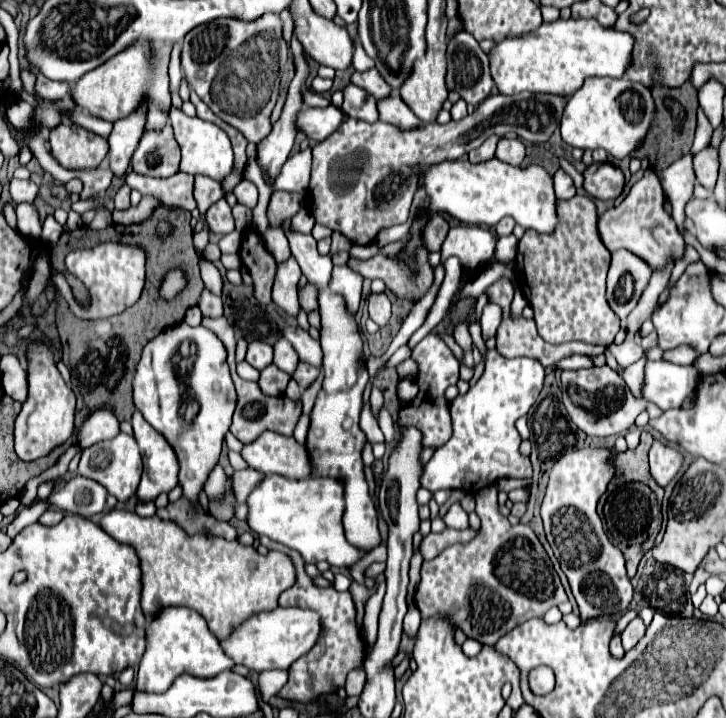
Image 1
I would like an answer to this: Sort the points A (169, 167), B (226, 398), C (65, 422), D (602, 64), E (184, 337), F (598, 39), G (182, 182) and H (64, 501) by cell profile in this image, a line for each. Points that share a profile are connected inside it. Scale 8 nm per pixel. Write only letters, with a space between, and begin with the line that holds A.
A
B E
C
D F
G
H

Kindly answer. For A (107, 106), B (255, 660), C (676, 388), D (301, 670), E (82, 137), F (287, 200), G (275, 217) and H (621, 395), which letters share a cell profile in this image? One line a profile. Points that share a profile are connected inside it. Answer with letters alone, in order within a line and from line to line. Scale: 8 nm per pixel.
A
B
C
D
E
F G
H

